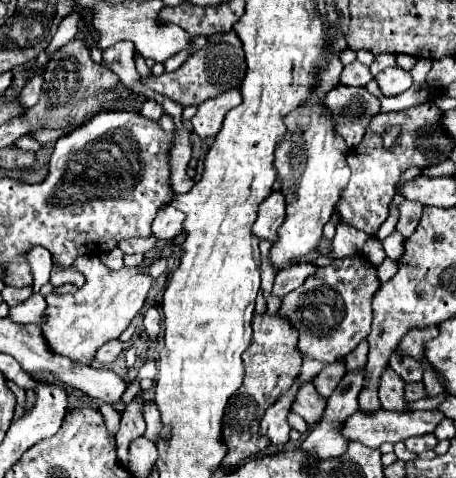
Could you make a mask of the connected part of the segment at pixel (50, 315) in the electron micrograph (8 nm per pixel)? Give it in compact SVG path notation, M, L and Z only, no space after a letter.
M97 256L77 258L75 268L85 276L85 284L75 294L49 294L45 310L47 322L41 328L53 352L65 354L81 364L91 364L97 348L113 340L113 336L119 338L143 308L153 278L143 270L143 266L123 266L121 270L105 268Z

